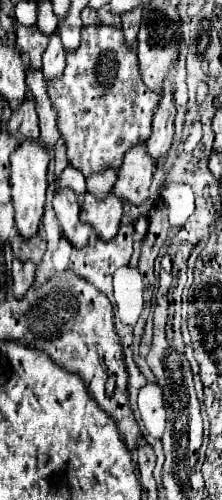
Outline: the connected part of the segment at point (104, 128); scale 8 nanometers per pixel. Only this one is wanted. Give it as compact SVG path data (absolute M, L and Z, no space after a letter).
M90 25L82 29L80 47L66 55L62 79L48 83L48 97L58 113L58 127L68 147L68 161L86 177L104 169L118 171L124 153L136 143L146 143L150 139L152 115L156 111L156 103L160 101L160 95L144 85L136 53L126 47L122 31L110 25Z

